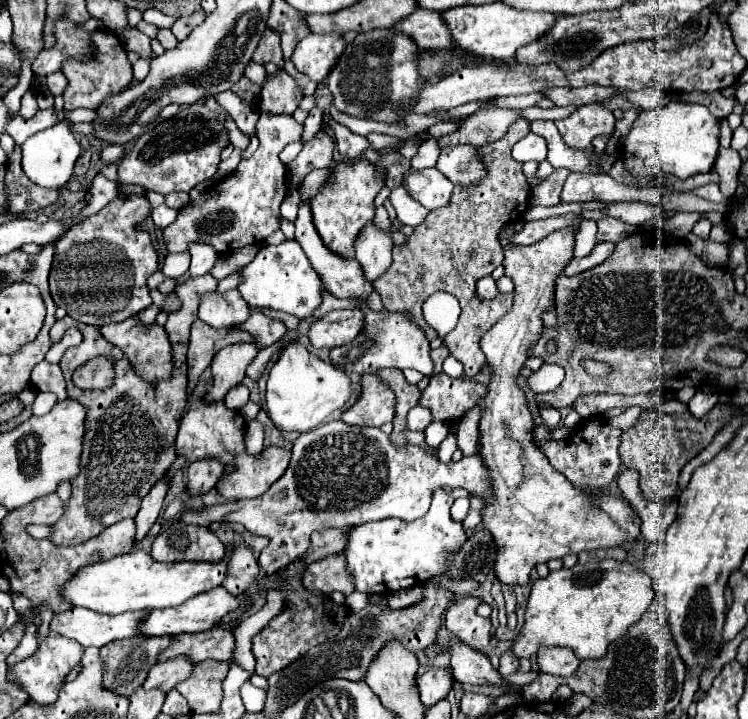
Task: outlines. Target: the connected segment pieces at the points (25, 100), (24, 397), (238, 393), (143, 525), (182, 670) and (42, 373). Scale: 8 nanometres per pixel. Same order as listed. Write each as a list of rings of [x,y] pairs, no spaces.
[[[27,90],[25,96],[21,98],[21,116],[31,118],[37,112],[37,100],[35,100],[35,90]]]
[[[29,384],[29,386],[25,386],[19,394],[17,394],[17,398],[23,402],[23,410],[21,410],[21,414],[17,416],[17,418],[13,418],[11,422],[25,422],[29,416],[31,416],[31,406],[33,406],[33,400],[35,400],[35,388]]]
[[[244,385],[233,387],[225,396],[224,402],[228,408],[240,410],[250,399],[250,391]]]
[[[161,478],[161,482],[157,482],[157,484],[151,488],[151,492],[143,498],[141,508],[139,508],[137,516],[135,516],[135,526],[137,526],[135,544],[139,544],[139,542],[147,536],[147,532],[153,528],[153,524],[155,524],[159,512],[161,512],[163,498],[165,498],[165,494],[167,494],[167,488],[169,488],[169,486],[167,486],[167,480]]]
[[[177,656],[175,660],[167,660],[163,664],[155,664],[149,670],[149,676],[143,682],[143,688],[145,690],[159,688],[161,692],[169,692],[175,684],[185,680],[191,670],[193,670],[193,664],[189,662],[187,656]]]
[[[47,360],[39,362],[31,372],[31,384],[39,390],[47,390],[47,392],[57,394],[57,400],[67,398],[65,380],[63,380],[63,372],[61,372],[59,364],[49,364]]]

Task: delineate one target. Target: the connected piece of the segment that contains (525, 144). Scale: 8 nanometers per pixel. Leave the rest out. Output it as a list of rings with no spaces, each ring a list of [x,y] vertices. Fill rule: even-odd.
[[[529,134],[513,146],[513,158],[517,162],[543,162],[547,158],[547,142],[537,134]]]

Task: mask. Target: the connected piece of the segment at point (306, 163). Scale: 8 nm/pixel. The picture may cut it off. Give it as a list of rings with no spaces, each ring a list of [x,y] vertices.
[[[319,130],[315,138],[303,146],[299,156],[287,164],[289,182],[301,182],[315,168],[327,168],[333,162],[333,148],[333,138],[325,130]]]

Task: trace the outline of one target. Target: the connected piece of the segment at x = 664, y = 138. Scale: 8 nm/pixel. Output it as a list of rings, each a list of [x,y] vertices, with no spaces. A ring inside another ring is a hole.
[[[669,102],[653,110],[641,110],[633,122],[631,132],[623,142],[625,166],[639,176],[657,176],[659,172],[671,172],[679,178],[687,178],[697,172],[709,172],[715,164],[719,152],[719,120],[709,112],[709,108],[693,102]]]

